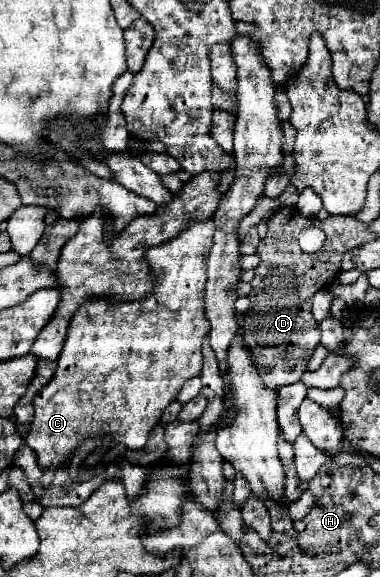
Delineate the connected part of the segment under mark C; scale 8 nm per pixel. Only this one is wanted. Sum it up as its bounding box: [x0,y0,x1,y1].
[26,221,214,469]

